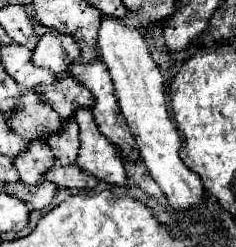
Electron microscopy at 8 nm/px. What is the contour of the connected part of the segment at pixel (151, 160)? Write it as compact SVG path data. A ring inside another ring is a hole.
M101 16L99 32L97 32L97 46L113 78L115 96L131 128L131 134L137 142L139 154L149 168L149 174L161 186L169 204L175 210L185 210L189 206L199 204L203 196L203 184L201 184L201 178L193 170L189 170L179 158L179 148L181 148L179 130L177 130L177 124L169 118L163 76L151 58L143 32L139 28L127 26L123 18Z

